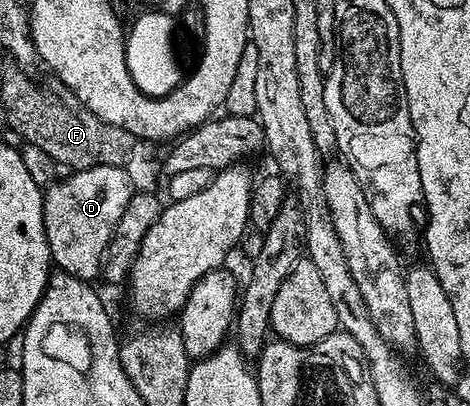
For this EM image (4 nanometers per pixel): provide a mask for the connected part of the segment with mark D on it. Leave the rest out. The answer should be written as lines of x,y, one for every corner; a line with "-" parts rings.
92,166
71,172
70,177
52,183
43,194
45,237
48,241
51,262
61,271
92,281
101,272
102,257
114,235
116,223
124,213
128,201
135,195
133,179
127,171
116,166

